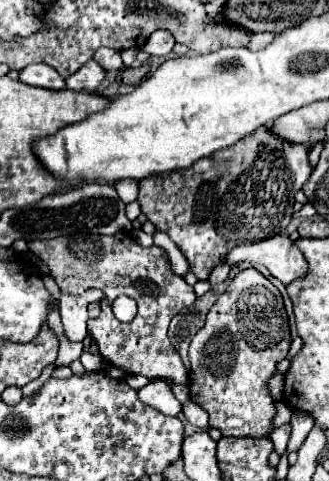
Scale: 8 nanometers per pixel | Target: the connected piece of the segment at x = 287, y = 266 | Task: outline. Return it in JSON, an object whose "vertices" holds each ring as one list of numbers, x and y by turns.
{"vertices":[[279,233,267,241,235,247,231,251,231,257,227,257,227,263,233,265,239,261,265,265,269,273,277,277,283,285,291,285,295,279,305,277,309,267,303,253,297,249,287,233]]}

